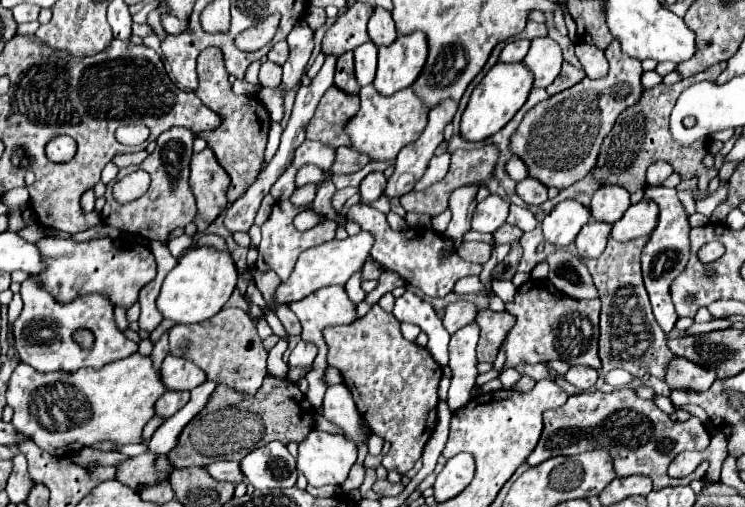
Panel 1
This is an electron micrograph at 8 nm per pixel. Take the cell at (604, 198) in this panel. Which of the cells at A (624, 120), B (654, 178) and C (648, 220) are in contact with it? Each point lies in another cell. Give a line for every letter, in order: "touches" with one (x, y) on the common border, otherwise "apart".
A: touches (616, 185)
B: apart
C: touches (622, 214)

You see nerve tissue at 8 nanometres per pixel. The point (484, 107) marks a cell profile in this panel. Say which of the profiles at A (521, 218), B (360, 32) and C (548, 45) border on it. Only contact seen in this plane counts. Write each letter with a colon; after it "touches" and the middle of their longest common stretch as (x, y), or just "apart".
A: apart
B: apart
C: touches (529, 73)

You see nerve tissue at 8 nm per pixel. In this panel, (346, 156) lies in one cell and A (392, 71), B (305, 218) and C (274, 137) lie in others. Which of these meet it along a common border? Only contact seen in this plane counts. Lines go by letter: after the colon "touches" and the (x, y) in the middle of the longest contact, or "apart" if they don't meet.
A: apart
B: apart
C: apart

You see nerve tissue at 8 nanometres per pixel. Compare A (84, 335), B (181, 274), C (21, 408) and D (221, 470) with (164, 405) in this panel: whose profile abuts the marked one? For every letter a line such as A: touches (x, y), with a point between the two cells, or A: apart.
A: apart
B: apart
C: touches (155, 401)
D: apart

